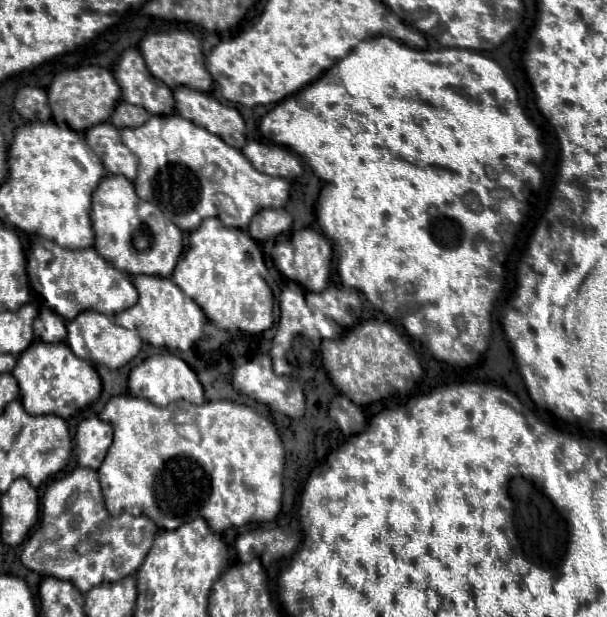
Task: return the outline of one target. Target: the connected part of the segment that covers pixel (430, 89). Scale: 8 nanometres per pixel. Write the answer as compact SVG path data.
M377 36L377 38L361 42L343 60L339 60L331 70L327 70L319 80L315 80L307 88L299 90L297 94L293 94L293 96L285 98L281 104L277 104L277 108L271 110L261 120L261 132L263 132L263 136L267 140L271 140L275 144L281 144L281 146L287 146L293 152L297 152L313 168L317 178L321 178L325 182L333 182L333 184L353 178L357 168L359 168L359 164L365 158L365 152L369 148L373 148L373 146L375 148L387 148L393 156L399 156L403 160L423 162L423 164L433 164L433 166L443 166L443 168L449 164L449 160L463 160L463 162L479 160L479 162L485 162L487 158L497 158L497 156L519 156L519 158L525 158L525 160L529 160L533 164L539 164L543 160L543 146L539 142L539 132L529 122L529 118L525 116L525 112L523 112L523 108L519 104L515 86L511 84L511 80L505 76L505 72L501 70L501 66L495 60L491 60L491 58L479 54L479 52L463 50L463 48L419 50L419 48L411 48L411 46L403 44L403 42L397 42L397 40L387 38L387 36Z

